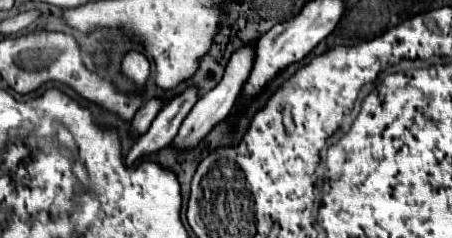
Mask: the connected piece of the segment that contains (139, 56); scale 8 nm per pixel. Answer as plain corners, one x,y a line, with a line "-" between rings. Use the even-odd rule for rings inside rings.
132,49
122,59
122,73
130,81
134,81
136,89
142,89
144,83
146,83
146,79
148,79
148,75
150,75
150,61
146,59
144,53

